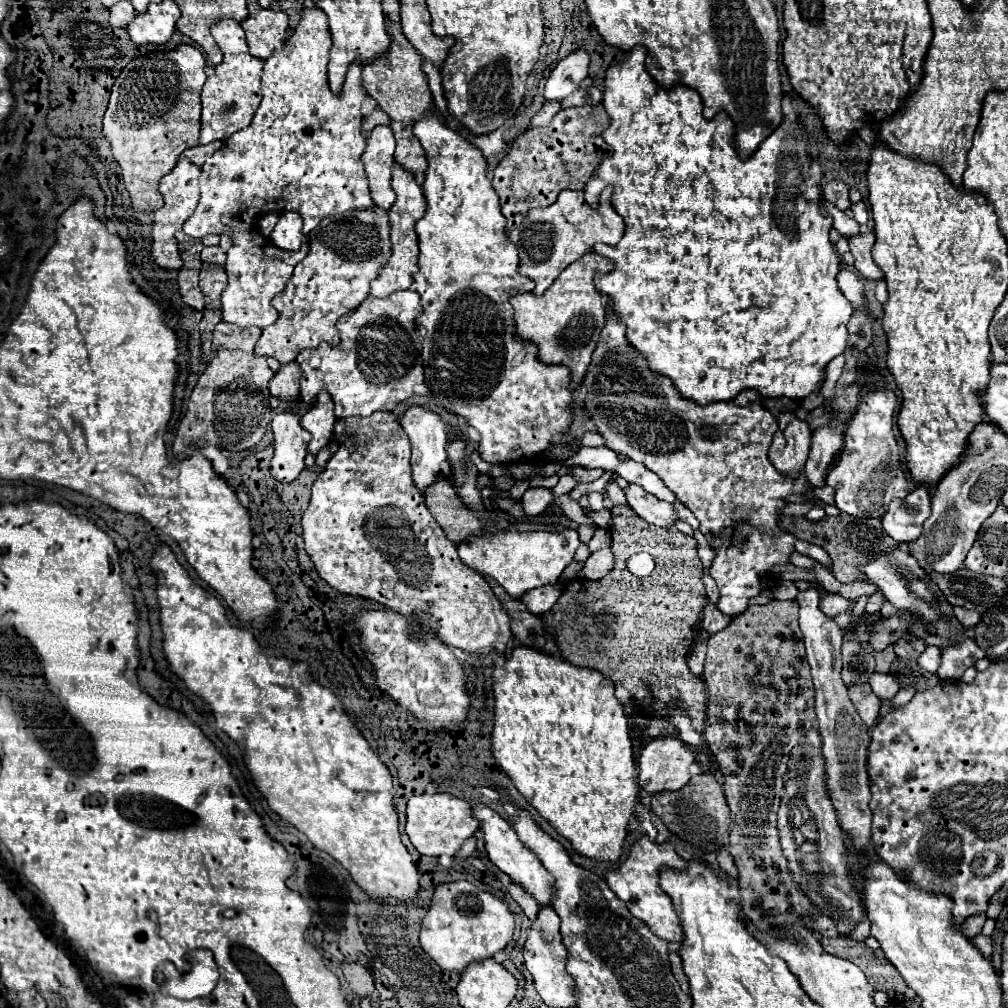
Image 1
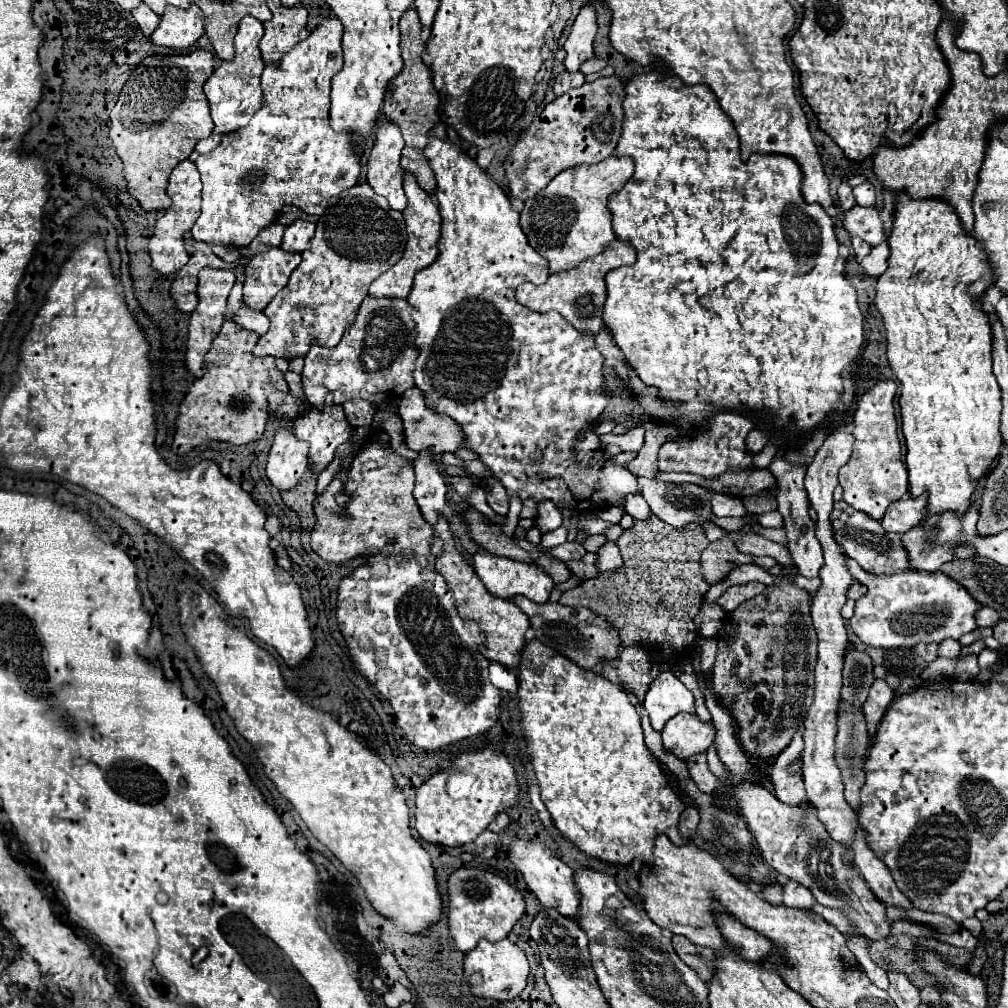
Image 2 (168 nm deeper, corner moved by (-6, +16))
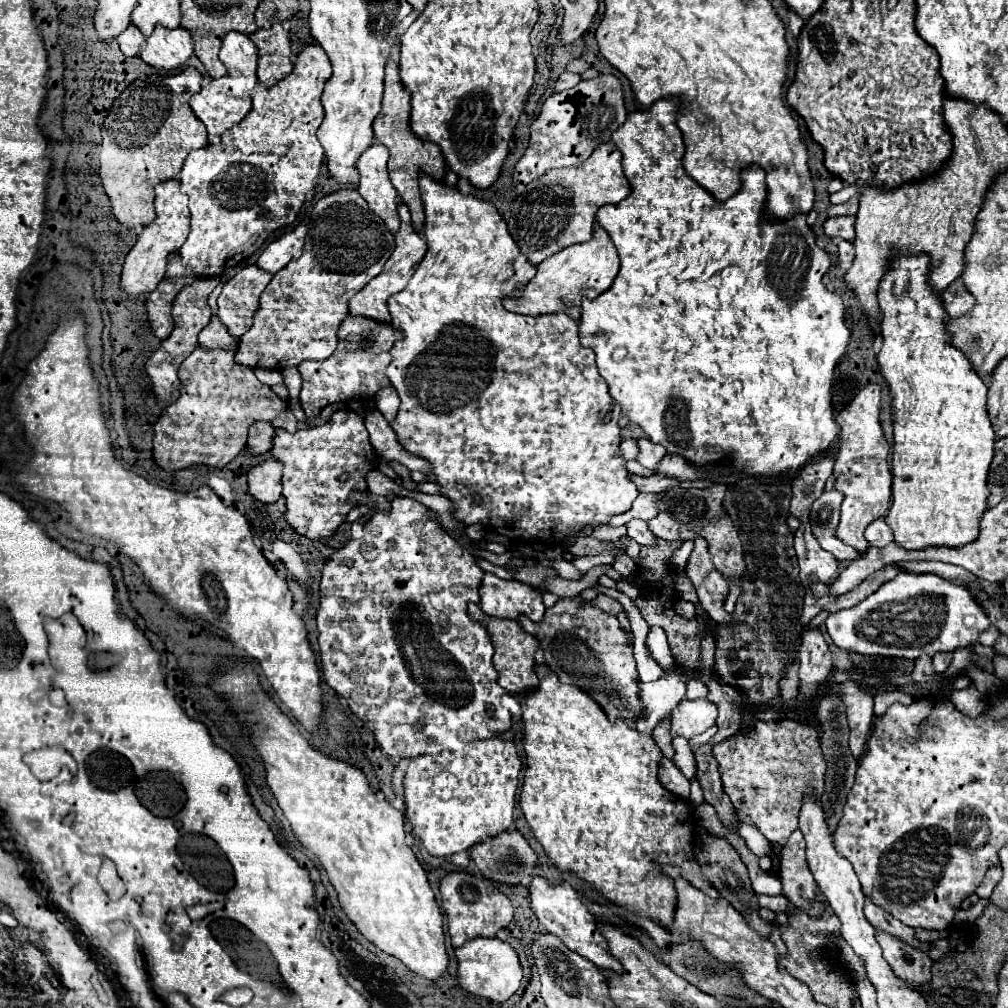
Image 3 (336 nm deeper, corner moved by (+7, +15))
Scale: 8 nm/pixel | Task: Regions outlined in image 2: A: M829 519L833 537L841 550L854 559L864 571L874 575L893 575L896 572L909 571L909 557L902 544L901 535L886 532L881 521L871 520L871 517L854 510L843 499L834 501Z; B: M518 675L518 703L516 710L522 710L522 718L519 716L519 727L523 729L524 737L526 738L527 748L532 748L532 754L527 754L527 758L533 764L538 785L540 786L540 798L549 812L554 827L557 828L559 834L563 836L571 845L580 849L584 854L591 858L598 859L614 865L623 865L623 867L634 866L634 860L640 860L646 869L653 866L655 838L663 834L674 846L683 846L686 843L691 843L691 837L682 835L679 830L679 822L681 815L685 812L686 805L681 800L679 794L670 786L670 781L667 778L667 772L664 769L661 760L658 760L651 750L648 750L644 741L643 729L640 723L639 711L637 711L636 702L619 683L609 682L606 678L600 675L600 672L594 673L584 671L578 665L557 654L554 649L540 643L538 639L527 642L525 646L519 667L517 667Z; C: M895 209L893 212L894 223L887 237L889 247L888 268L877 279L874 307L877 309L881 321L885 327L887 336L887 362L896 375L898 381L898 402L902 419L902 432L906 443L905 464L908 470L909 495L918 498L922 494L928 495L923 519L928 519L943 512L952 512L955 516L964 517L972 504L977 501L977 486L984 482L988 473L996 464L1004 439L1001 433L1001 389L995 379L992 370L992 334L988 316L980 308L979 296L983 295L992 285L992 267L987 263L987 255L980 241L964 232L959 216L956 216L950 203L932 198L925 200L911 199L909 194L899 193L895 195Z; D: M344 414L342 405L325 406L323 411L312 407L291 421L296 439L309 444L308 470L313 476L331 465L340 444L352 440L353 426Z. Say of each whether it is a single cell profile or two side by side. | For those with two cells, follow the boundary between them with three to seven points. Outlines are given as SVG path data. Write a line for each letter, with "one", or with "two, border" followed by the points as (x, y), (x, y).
A: one
B: one
C: one
D: one

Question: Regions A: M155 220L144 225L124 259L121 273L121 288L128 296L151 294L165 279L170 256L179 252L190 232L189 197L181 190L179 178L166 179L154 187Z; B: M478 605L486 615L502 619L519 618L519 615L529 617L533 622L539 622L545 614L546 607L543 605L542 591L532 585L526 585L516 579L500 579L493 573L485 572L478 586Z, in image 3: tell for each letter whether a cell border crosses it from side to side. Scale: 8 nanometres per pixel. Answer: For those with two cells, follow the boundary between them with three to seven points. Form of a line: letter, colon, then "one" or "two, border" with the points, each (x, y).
A: one
B: one

